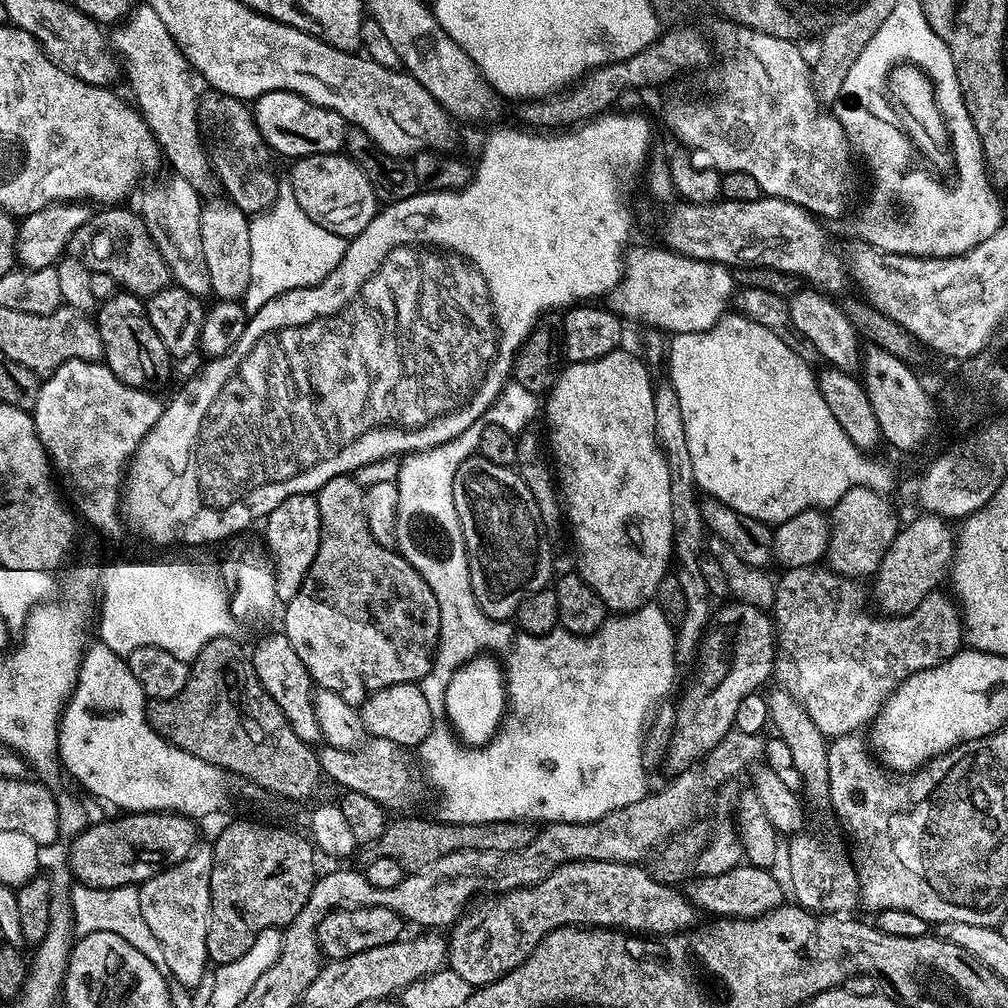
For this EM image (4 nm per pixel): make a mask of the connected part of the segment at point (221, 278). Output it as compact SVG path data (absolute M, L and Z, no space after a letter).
M218 196L201 205L199 226L202 254L210 271L211 293L221 300L241 299L250 284L250 232L247 213L239 210L231 200Z

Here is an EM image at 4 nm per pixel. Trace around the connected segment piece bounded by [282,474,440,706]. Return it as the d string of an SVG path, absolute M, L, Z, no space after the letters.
M355 475L335 476L330 478L320 487L319 492L315 493L318 502L318 514L320 515L320 541L318 542L318 554L312 556L312 565L306 574L306 582L294 594L292 600L283 605L284 608L284 625L282 631L286 638L290 638L290 646L302 658L302 666L312 675L313 681L323 691L338 694L342 702L353 706L364 704L369 695L384 687L394 686L396 683L417 683L423 681L424 676L432 669L432 659L436 657L436 647L440 637L440 615L438 614L438 598L434 598L434 590L426 586L422 574L410 566L410 562L405 556L401 556L399 551L378 546L374 542L374 534L370 534L370 522L366 522L366 498L364 497L365 485L357 482Z

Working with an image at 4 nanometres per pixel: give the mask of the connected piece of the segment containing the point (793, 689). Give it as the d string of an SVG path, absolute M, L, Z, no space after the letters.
M802 566L801 568L789 568L787 570L781 571L781 576L778 576L776 580L776 601L772 604L771 611L774 613L774 627L777 631L776 633L776 642L777 642L777 649L776 649L776 671L774 673L775 679L779 681L783 688L786 691L790 692L794 695L798 701L802 704L805 708L806 713L810 714L810 718L814 720L814 725L818 726L818 730L821 731L821 734L827 738L835 738L838 736L844 736L847 732L855 732L857 733L860 730L860 727L867 725L869 722L876 719L876 715L880 712L880 707L884 705L885 700L887 700L888 695L890 695L895 688L899 686L902 681L909 676L910 674L914 674L915 672L921 672L922 670L930 670L934 666L938 666L942 663L943 660L949 660L950 657L955 654L956 652L961 651L962 648L962 624L961 621L958 619L957 613L956 616L954 613L951 612L950 609L944 608L944 604L942 601L939 600L939 595L933 594L924 599L921 604L914 609L913 612L906 612L903 614L879 614L880 616L875 616L874 613L868 609L868 600L864 597L864 588L862 585L863 583L857 582L851 576L840 576L837 572L833 572L831 568L827 566Z

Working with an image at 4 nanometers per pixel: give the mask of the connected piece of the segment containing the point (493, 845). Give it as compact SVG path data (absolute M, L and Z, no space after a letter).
M408 816L405 820L393 819L378 838L374 846L375 855L394 858L405 873L411 874L430 866L430 862L438 862L438 858L446 858L446 854L478 850L479 852L517 852L531 842L533 829L527 823L494 822L493 824L465 824L463 822L439 822L431 824L428 820L419 820L416 816Z

